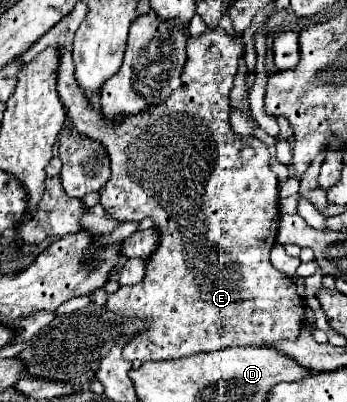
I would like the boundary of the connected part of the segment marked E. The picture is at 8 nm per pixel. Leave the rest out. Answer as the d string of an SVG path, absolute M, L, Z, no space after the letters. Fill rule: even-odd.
M215 29L215 31L207 31L203 35L197 37L187 37L187 61L185 67L181 71L181 81L183 85L179 89L173 91L173 95L169 99L165 99L161 105L157 107L149 107L147 111L133 115L133 117L125 117L117 127L107 127L103 121L103 115L99 111L93 111L87 105L87 97L79 91L75 77L73 77L73 59L71 53L67 49L59 49L59 69L57 69L57 93L59 99L67 111L69 121L73 123L73 127L87 135L93 141L99 141L111 161L111 177L109 183L105 183L105 187L101 189L101 205L105 209L113 211L115 219L121 221L141 221L145 217L151 217L155 223L155 229L159 233L159 245L157 249L151 253L151 257L147 259L147 267L145 267L145 277L141 283L129 285L129 287L119 287L113 295L109 295L107 299L107 309L125 317L125 319L141 319L147 321L147 329L143 333L137 333L125 347L123 347L123 359L125 361L161 361L161 359L179 359L183 355L195 355L195 353L205 353L205 351L215 351L215 349L223 349L223 347L233 346L257 346L262 347L265 344L272 344L280 340L296 341L299 335L299 327L303 323L303 299L297 295L295 291L295 283L291 277L279 273L271 261L269 261L269 251L275 245L277 239L277 207L279 207L279 191L277 191L277 177L269 167L269 153L267 153L267 145L261 143L257 137L243 137L237 135L231 127L229 121L229 91L233 85L233 77L239 69L239 61L245 55L245 45L243 45L243 35L229 35L223 29ZM251 145L255 149L255 157L251 163L241 163L237 159L237 153L241 147Z

